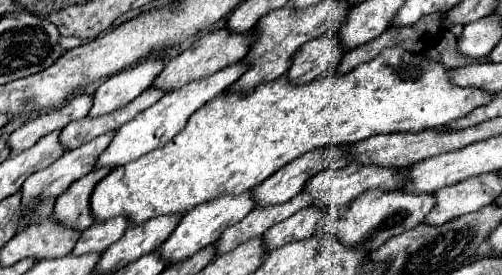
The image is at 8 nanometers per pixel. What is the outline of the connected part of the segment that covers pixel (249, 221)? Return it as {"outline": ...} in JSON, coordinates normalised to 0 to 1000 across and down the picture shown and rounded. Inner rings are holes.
{"outline":[[[590,709],[582,716],[574,738],[562,745],[546,745],[546,753],[522,753],[522,760],[502,760],[482,804],[474,804],[470,818],[454,825],[442,862],[426,884],[430,898],[430,935],[470,905],[474,891],[498,876],[498,869],[514,869],[526,855],[526,840],[534,840],[538,825],[546,825],[550,811],[574,796],[578,782],[586,782],[590,767],[614,753],[622,738],[618,709]]]}

